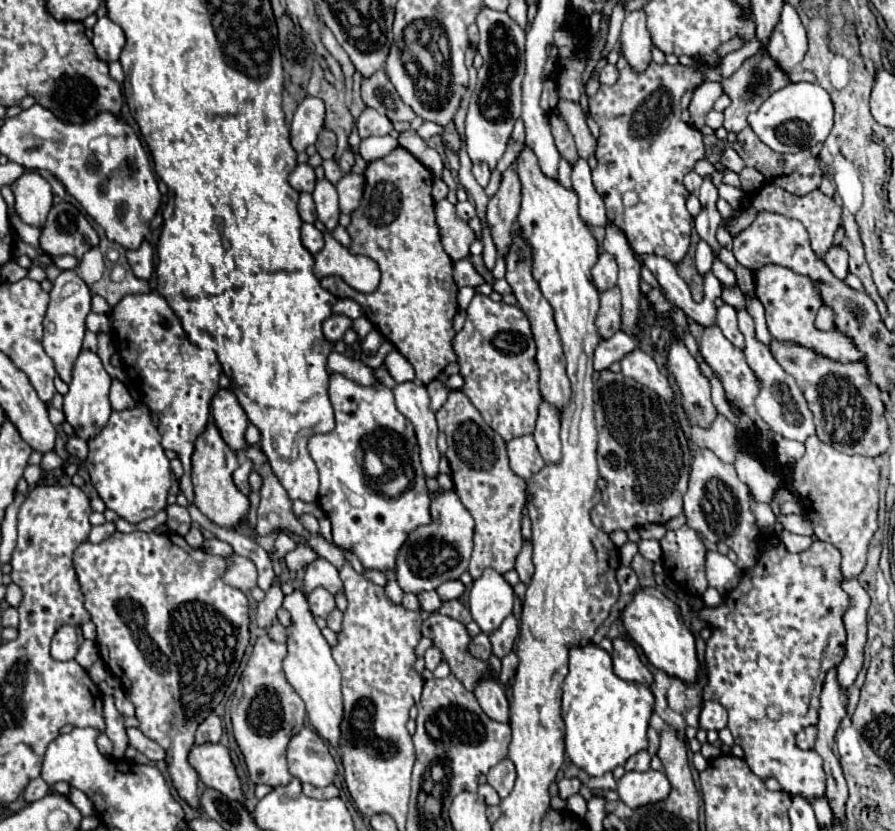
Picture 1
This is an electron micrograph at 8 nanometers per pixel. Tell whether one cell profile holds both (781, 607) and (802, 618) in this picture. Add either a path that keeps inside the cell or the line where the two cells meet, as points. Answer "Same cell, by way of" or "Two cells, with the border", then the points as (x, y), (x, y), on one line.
Same cell, by way of (799, 612)

